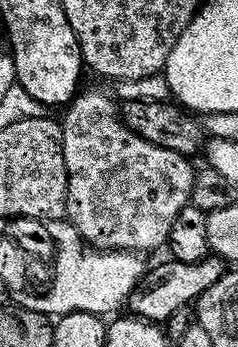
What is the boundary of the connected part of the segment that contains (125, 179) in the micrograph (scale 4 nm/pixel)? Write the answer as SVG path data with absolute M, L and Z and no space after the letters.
M78 91L73 97L71 103L64 109L65 116L60 117L61 129L63 130L63 162L67 166L67 202L65 203L65 216L68 221L77 228L82 238L90 245L98 249L107 251L127 251L140 254L148 254L152 248L166 247L169 235L171 234L171 222L179 218L179 210L183 210L185 205L190 203L192 198L192 188L195 175L195 165L190 157L183 153L177 153L175 150L165 149L163 146L152 145L145 141L143 137L133 133L123 122L119 112L119 104L112 95L104 96L101 92Z

